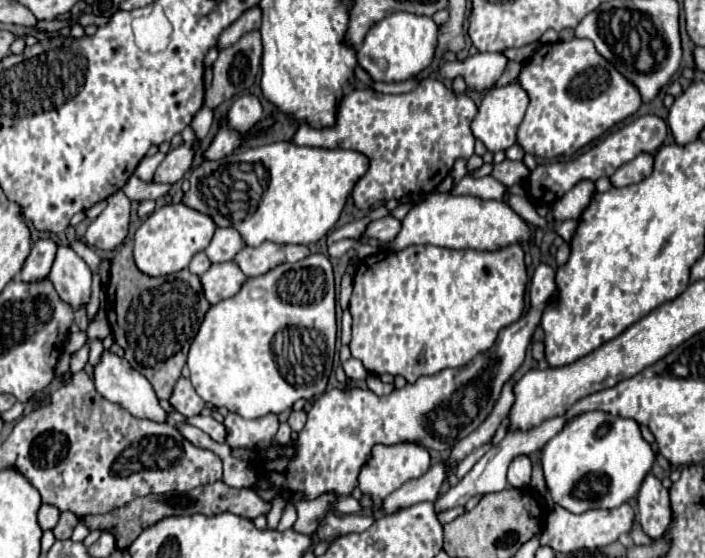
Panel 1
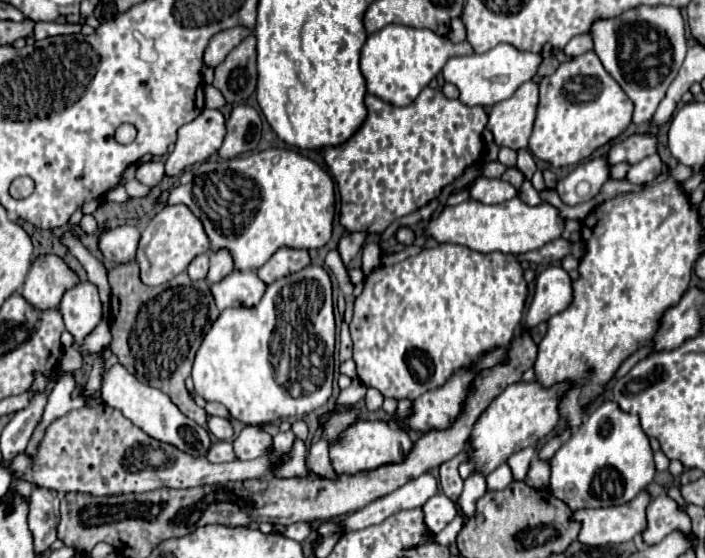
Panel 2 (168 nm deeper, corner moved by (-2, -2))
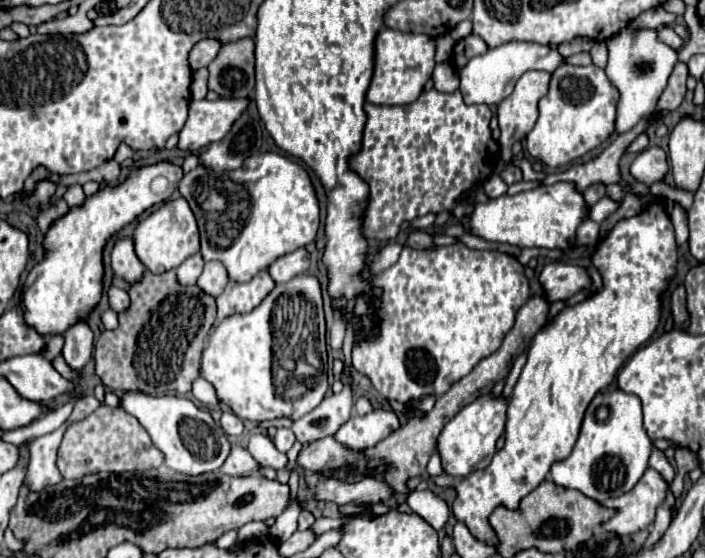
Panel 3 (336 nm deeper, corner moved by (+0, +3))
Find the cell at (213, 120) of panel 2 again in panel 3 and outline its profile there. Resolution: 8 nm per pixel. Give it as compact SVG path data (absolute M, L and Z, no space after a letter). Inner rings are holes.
M219 98L215 102L211 100L193 100L189 104L189 118L183 126L183 130L179 132L179 144L177 148L181 152L191 152L191 154L199 154L203 148L207 148L209 144L221 140L233 126L233 122L243 114L243 110L247 108L247 100L241 100L241 98L233 98L233 100L227 100L227 98Z

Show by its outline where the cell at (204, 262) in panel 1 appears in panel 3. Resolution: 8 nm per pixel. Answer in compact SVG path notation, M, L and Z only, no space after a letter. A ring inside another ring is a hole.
M193 254L189 256L179 268L177 268L177 280L183 284L183 286L191 286L197 282L197 278L201 276L201 270L203 270L203 256L201 254Z

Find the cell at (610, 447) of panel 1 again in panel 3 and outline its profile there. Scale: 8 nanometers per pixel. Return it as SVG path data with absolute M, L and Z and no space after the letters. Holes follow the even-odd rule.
M621 390L599 392L585 412L581 434L573 452L551 466L551 478L563 488L579 490L587 498L603 502L629 492L639 482L649 466L651 450L653 444L643 428L639 398Z

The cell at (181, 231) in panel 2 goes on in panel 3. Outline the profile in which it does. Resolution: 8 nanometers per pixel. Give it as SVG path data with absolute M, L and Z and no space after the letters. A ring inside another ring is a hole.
M181 196L177 200L171 200L171 202L161 204L155 212L151 212L149 216L145 216L137 224L135 234L133 234L133 240L135 240L135 252L137 252L139 260L153 274L163 274L167 270L173 270L185 258L189 258L191 254L197 254L199 252L199 230L197 230L197 222L195 222L195 216L191 212L189 204Z

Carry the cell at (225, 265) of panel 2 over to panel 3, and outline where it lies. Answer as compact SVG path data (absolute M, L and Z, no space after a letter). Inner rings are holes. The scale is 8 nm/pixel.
M211 260L211 262L205 264L203 274L201 274L199 280L197 280L197 286L201 286L201 290L205 290L207 294L217 296L217 294L221 294L221 290L225 288L227 280L229 280L229 278L227 278L225 266L223 266L219 260Z

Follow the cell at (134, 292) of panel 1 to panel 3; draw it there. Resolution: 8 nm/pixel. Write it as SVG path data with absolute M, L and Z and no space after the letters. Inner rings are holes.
M145 270L139 282L133 282L127 290L131 306L125 312L119 312L119 328L105 330L95 342L95 372L101 382L113 392L141 390L145 394L189 394L191 382L199 376L199 356L205 346L205 336L209 334L215 322L215 298L205 294L197 284L181 286L177 282L175 270L165 274L153 274Z

